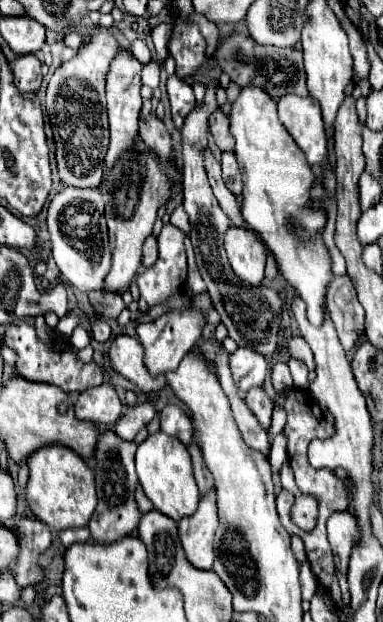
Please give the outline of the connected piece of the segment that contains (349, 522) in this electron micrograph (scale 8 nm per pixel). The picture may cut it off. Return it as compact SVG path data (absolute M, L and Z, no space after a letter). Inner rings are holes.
M337 512L337 514L333 514L333 518L329 518L327 532L329 532L333 556L335 556L335 570L337 570L337 578L341 584L343 602L347 606L351 600L349 586L347 586L347 568L349 568L351 550L359 542L361 530L359 530L357 518L351 512Z

